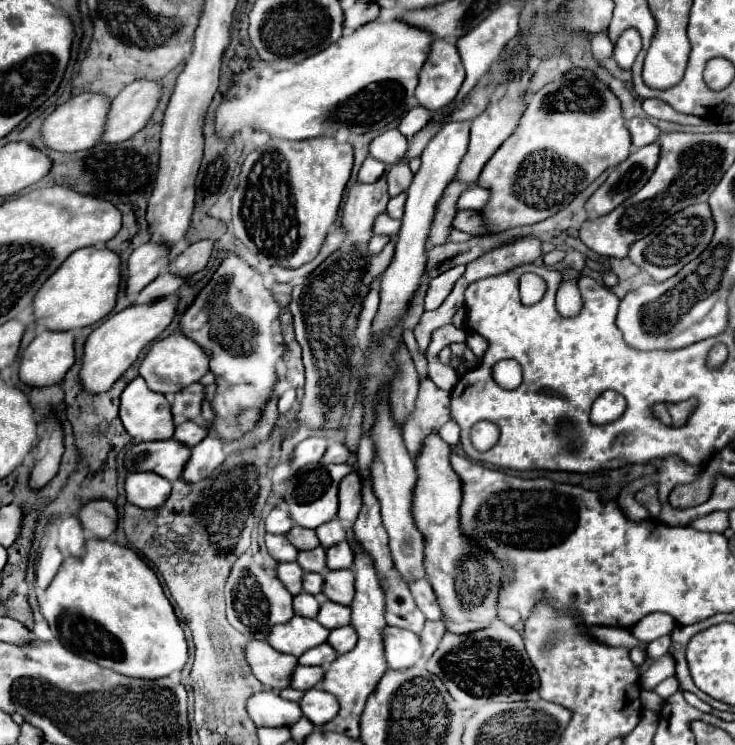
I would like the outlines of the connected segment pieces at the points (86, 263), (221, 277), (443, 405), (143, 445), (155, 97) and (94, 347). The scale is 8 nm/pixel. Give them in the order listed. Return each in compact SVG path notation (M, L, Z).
M83 248L73 252L53 276L39 288L33 300L35 322L45 324L39 328L51 332L71 332L77 328L91 326L103 320L117 302L119 292L119 256L107 248Z
M227 254L223 258L221 266L211 276L211 280L205 284L205 288L195 296L195 300L189 304L189 308L179 318L181 332L187 334L189 340L197 342L205 352L209 352L209 370L215 374L217 390L211 400L211 408L213 408L215 416L207 430L209 430L209 434L223 440L225 444L239 440L243 434L247 434L249 430L253 430L259 424L263 406L273 396L273 388L279 382L277 364L285 354L279 312L281 312L281 308L279 308L277 300L263 284L263 272L245 264L237 254Z
M423 380L419 388L415 412L403 428L403 440L413 460L417 460L423 448L423 440L429 434L437 434L439 428L449 420L451 420L449 392L441 392L439 388L435 388L431 380Z
M157 440L157 442L135 442L125 450L123 468L127 472L155 472L169 482L175 482L183 464L189 460L191 450L183 448L177 440Z
M137 80L125 86L113 100L107 114L107 128L103 130L105 144L117 144L139 132L161 96L161 84L151 80Z
M171 298L155 300L153 304L143 306L127 306L125 310L109 316L101 326L97 326L83 346L83 364L81 364L81 384L83 390L91 396L107 392L123 374L125 370L137 360L139 352L153 342L173 320L177 302Z

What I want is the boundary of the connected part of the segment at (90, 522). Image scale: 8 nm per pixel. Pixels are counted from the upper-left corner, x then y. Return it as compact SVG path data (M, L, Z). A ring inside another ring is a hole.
M91 500L79 510L79 522L95 538L109 538L117 528L117 510L109 500Z

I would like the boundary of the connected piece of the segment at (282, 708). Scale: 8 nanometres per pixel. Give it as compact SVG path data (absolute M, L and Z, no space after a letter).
M259 690L247 698L247 714L257 726L293 726L303 716L297 702L279 696L277 690Z

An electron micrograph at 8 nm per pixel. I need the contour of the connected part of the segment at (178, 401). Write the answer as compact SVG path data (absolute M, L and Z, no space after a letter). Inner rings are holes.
M199 382L179 390L175 394L175 402L171 404L175 424L183 420L195 420L201 414L201 402L203 402L203 386Z

